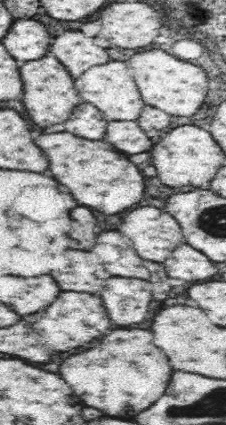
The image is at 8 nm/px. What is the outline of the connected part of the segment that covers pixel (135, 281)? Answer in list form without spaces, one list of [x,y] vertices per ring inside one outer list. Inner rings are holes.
[[[109,278],[101,290],[101,298],[113,324],[139,324],[149,314],[151,284],[139,278]]]

